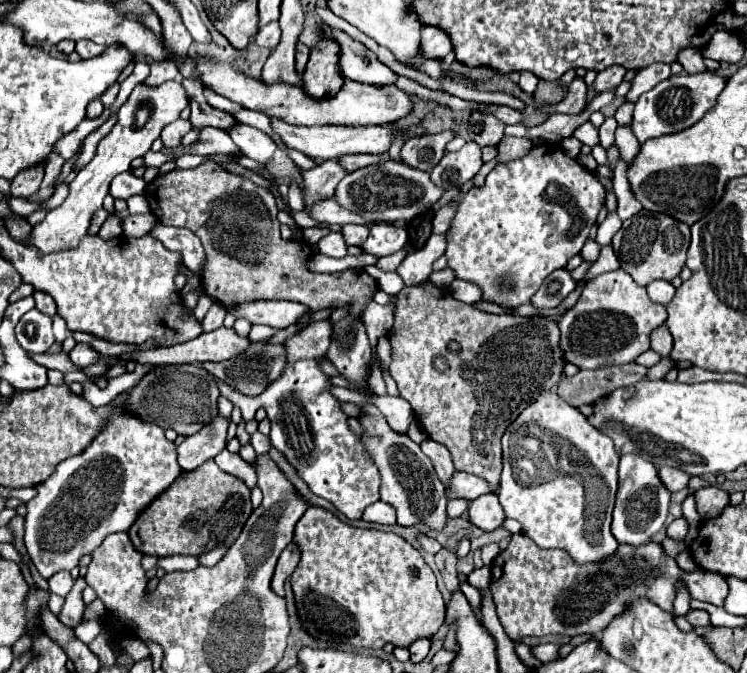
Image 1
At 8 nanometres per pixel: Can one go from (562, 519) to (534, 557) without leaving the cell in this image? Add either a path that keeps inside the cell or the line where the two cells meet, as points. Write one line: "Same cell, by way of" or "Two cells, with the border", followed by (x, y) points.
Two cells, with the border (521, 532), (527, 535), (529, 539), (532, 539), (537, 547), (541, 549), (562, 549), (569, 553), (573, 561), (579, 564)

